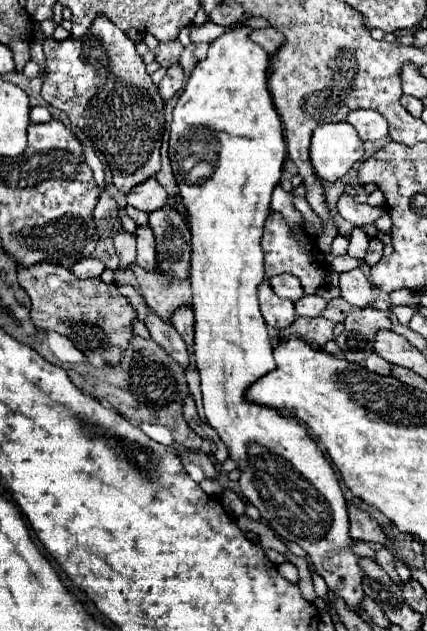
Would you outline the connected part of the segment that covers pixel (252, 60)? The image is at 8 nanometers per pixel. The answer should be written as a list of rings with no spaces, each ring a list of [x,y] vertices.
[[[234,29],[234,31],[226,31],[224,35],[220,35],[216,41],[210,43],[210,49],[208,49],[208,57],[202,59],[192,75],[188,77],[186,81],[186,87],[172,111],[174,115],[174,121],[172,121],[172,133],[170,133],[170,163],[172,163],[172,171],[174,171],[174,177],[176,177],[176,183],[180,187],[180,195],[184,199],[184,205],[188,209],[188,217],[190,217],[190,231],[192,231],[192,267],[190,267],[190,283],[192,283],[192,295],[194,295],[194,303],[192,303],[192,311],[194,311],[194,357],[196,357],[196,365],[198,365],[198,371],[200,371],[200,377],[202,377],[202,399],[204,399],[204,413],[206,413],[206,419],[208,423],[218,431],[220,439],[228,445],[228,451],[230,451],[230,459],[236,461],[238,469],[240,469],[240,489],[242,489],[242,495],[260,511],[262,519],[274,529],[276,535],[280,535],[284,541],[294,541],[298,543],[310,557],[310,561],[314,563],[314,569],[318,575],[324,577],[324,581],[328,583],[328,587],[340,595],[348,605],[350,609],[358,607],[362,597],[364,597],[364,591],[362,591],[362,573],[360,573],[360,567],[358,567],[358,555],[354,555],[350,551],[350,535],[348,535],[348,511],[346,511],[346,499],[344,499],[344,493],[342,493],[342,487],[332,471],[332,467],[326,463],[322,451],[318,449],[318,445],[314,443],[314,439],[306,433],[306,429],[296,421],[296,419],[286,419],[282,417],[276,409],[270,409],[270,407],[262,407],[262,405],[254,405],[254,403],[248,403],[244,399],[244,391],[248,389],[248,385],[252,385],[256,379],[260,379],[262,375],[266,375],[268,371],[272,371],[276,367],[274,363],[274,357],[272,357],[272,347],[270,347],[270,339],[268,339],[268,329],[266,329],[266,323],[264,323],[264,317],[260,315],[260,307],[258,307],[258,285],[262,283],[264,279],[264,253],[262,253],[262,247],[260,247],[260,239],[262,239],[262,229],[264,229],[264,221],[270,213],[270,195],[274,191],[274,187],[278,185],[280,181],[280,173],[282,173],[282,163],[286,159],[286,147],[284,147],[284,131],[282,131],[282,123],[280,123],[280,117],[274,109],[274,103],[272,103],[272,97],[270,97],[270,91],[268,91],[268,79],[266,79],[266,71],[268,71],[268,53],[250,41],[248,37],[250,29]]]

